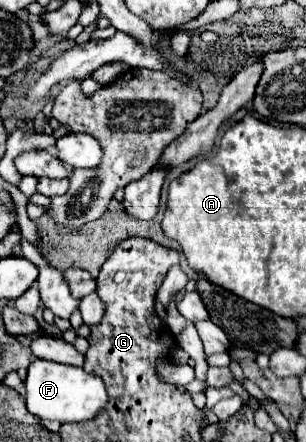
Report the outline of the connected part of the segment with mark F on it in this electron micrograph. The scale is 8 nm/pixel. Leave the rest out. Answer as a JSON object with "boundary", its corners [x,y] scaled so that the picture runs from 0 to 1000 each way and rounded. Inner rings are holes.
{"boundary":[[[111,812],[85,853],[85,921],[105,939],[157,952],[255,957],[301,948],[346,912],[346,876],[314,853],[261,830],[196,826],[176,817]]]}

